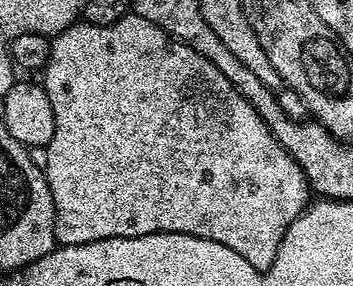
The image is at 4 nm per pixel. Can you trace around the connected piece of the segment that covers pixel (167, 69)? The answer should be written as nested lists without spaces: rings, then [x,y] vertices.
[[[126,16],[109,26],[92,26],[81,20],[68,26],[50,41],[49,58],[43,67],[44,74],[43,85],[55,112],[55,132],[43,150],[43,169],[57,213],[55,238],[60,245],[74,246],[108,238],[134,238],[159,233],[186,234],[203,240],[215,240],[215,244],[231,248],[231,252],[243,256],[243,260],[247,260],[247,264],[257,270],[265,270],[275,260],[287,228],[310,205],[309,180],[295,159],[265,127],[265,121],[257,115],[253,105],[203,55],[145,18]]]

